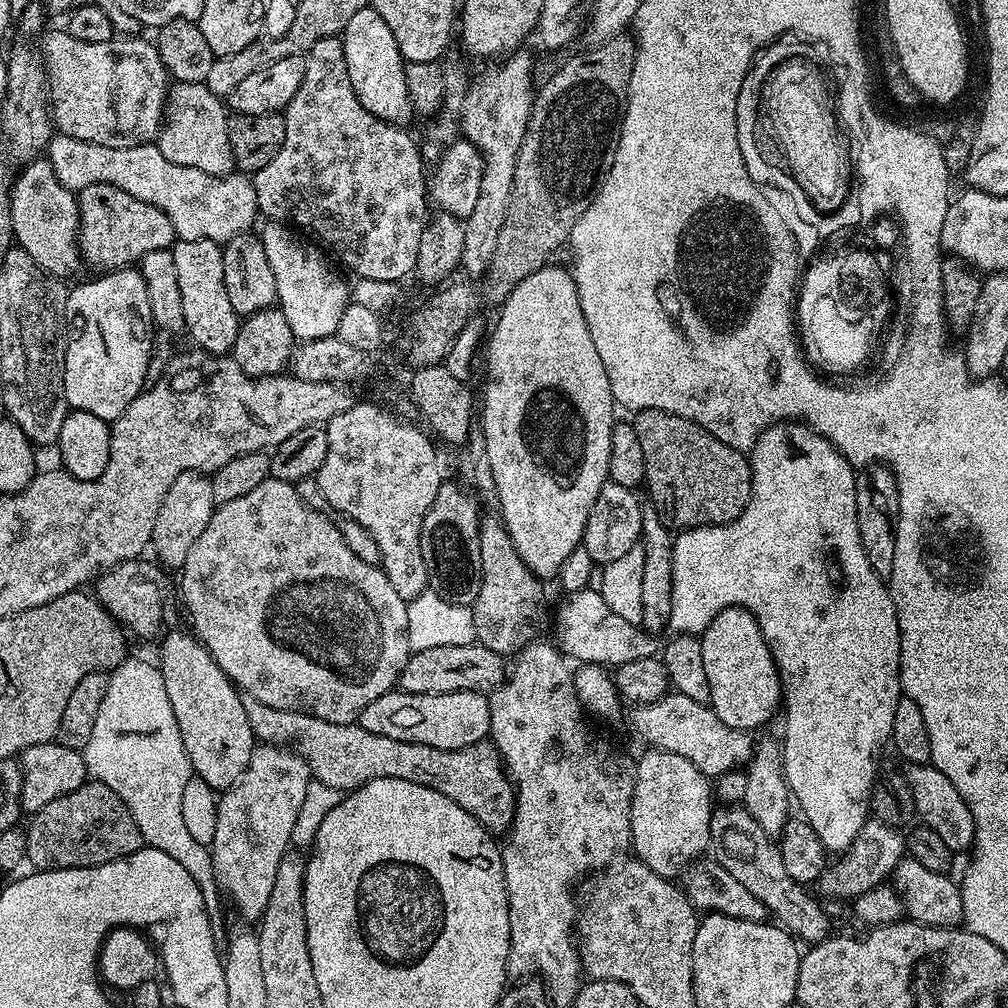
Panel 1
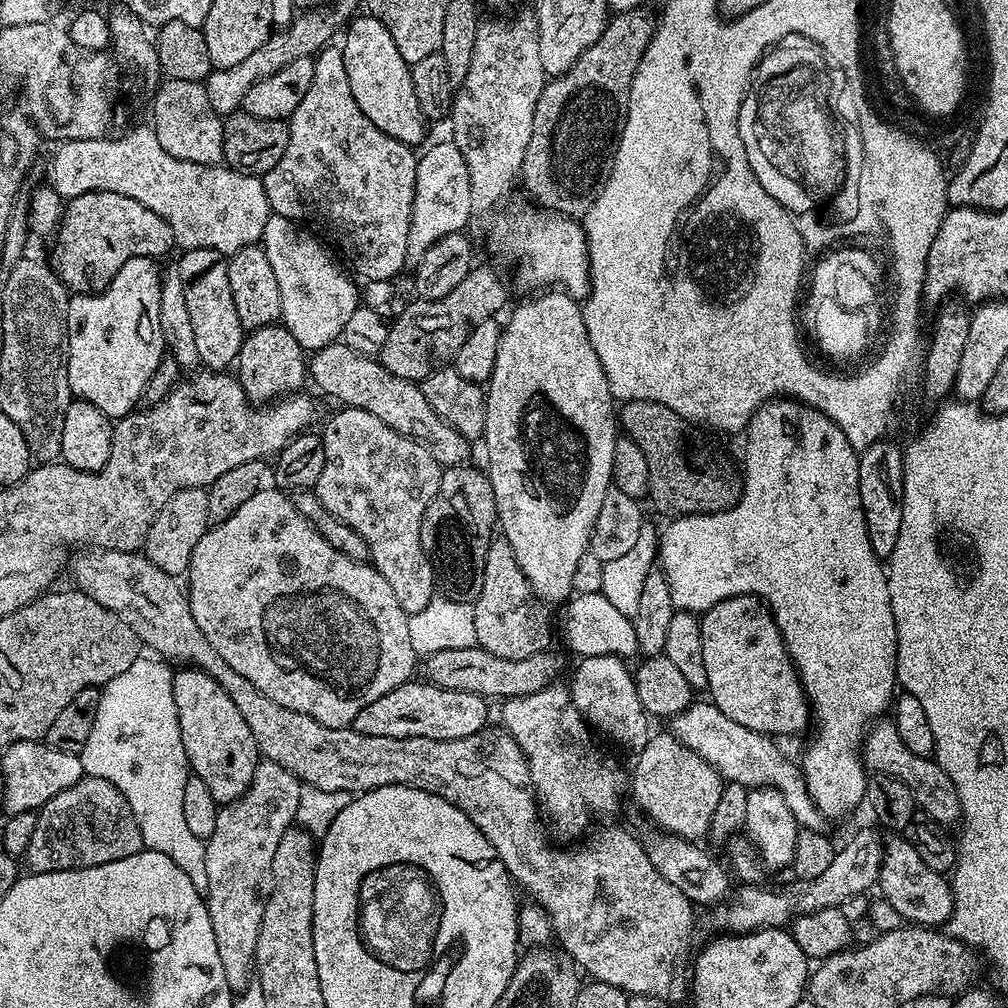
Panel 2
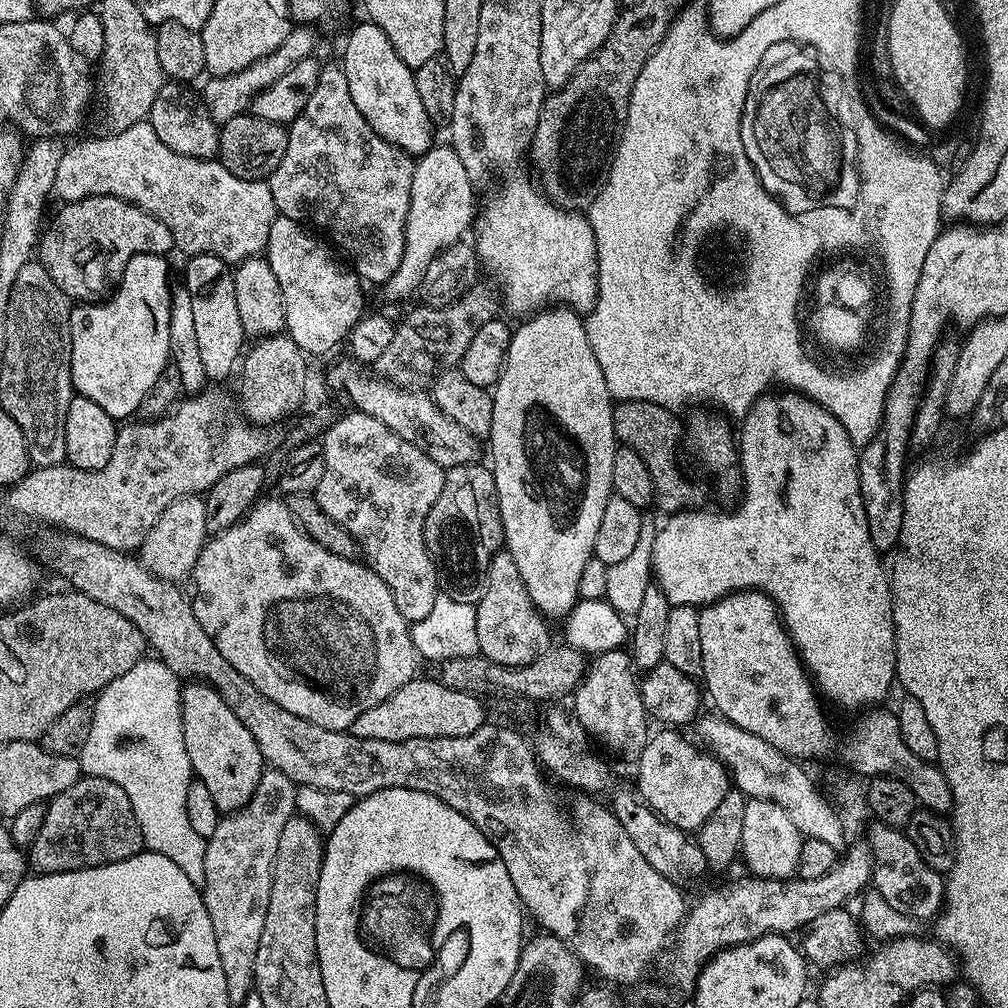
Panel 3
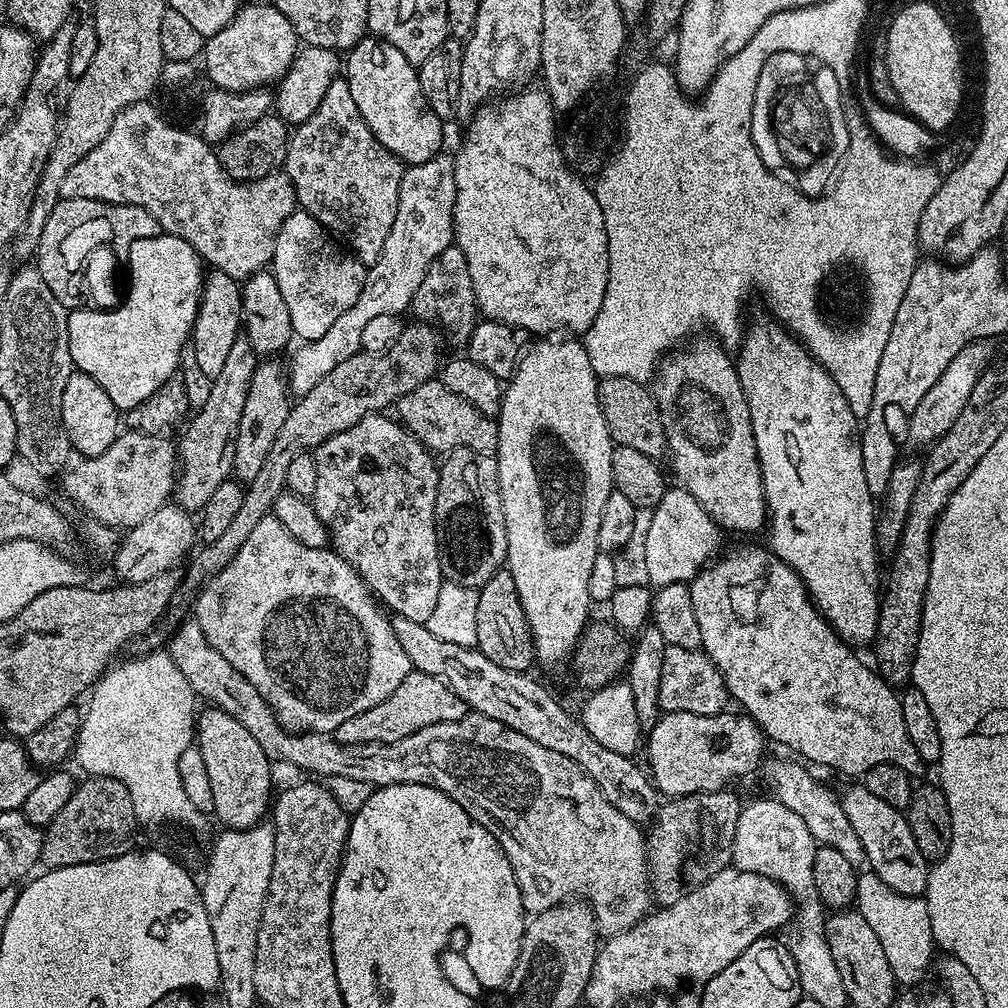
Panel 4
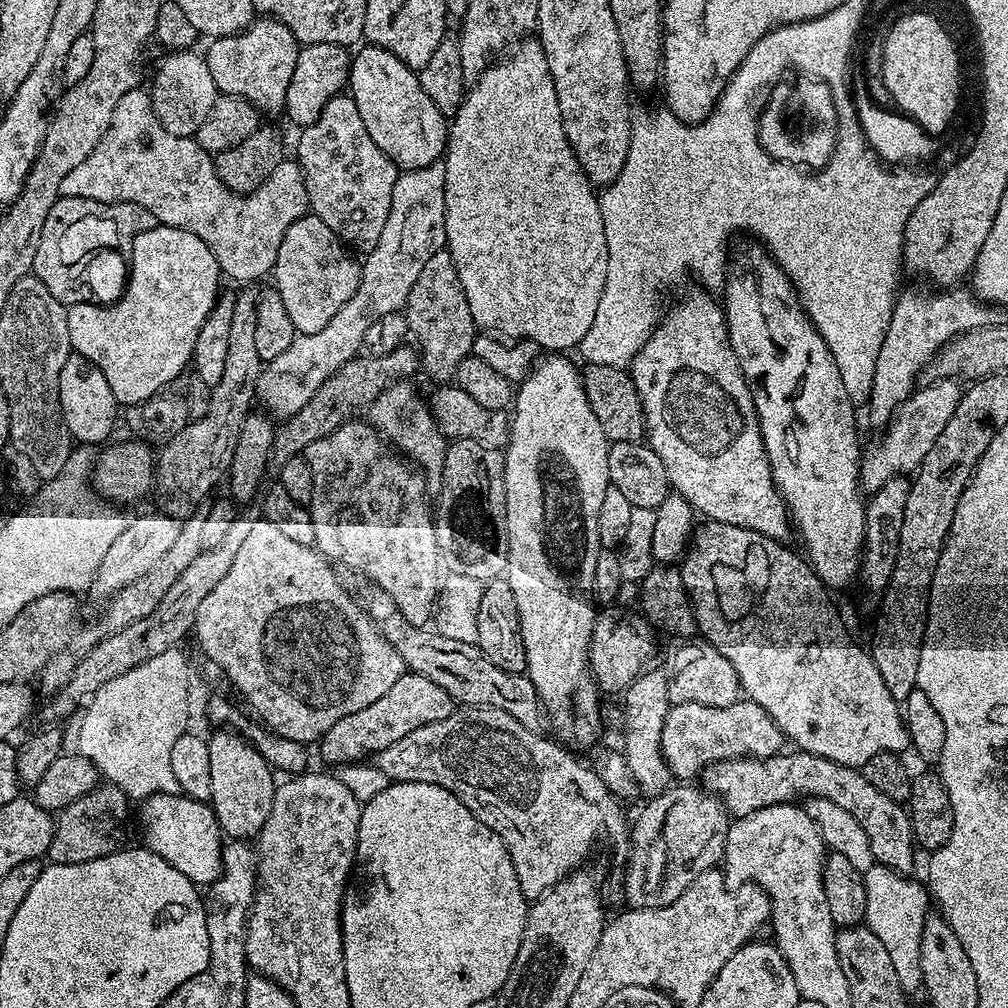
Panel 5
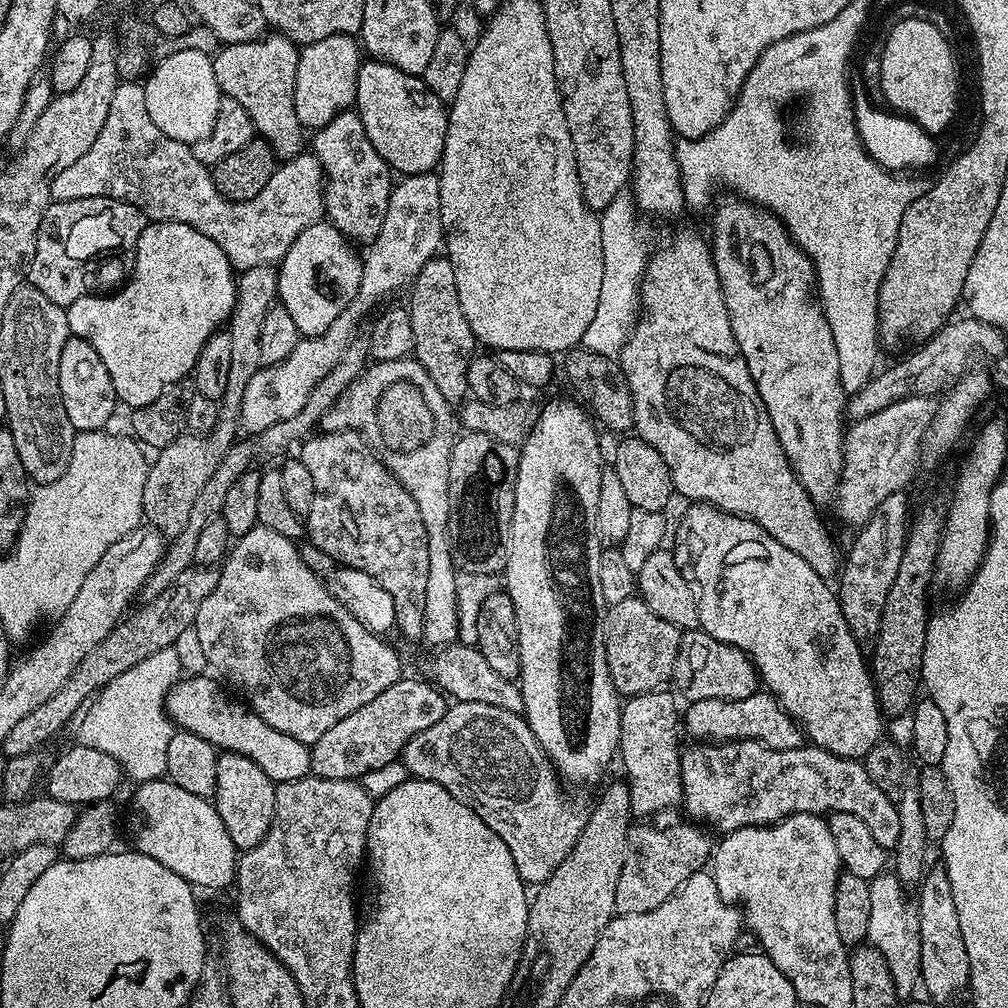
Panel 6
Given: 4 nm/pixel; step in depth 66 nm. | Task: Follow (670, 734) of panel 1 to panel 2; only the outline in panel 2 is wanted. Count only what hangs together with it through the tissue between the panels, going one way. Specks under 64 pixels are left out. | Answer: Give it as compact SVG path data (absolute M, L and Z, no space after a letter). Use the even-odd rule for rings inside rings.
M693 702L686 710L671 717L671 735L681 740L694 754L703 758L711 768L716 769L721 780L741 784L743 788L773 788L782 794L786 806L790 806L790 814L794 814L797 825L801 829L809 828L815 832L824 832L826 817L820 813L814 798L810 798L810 790L804 781L804 773L800 771L795 759L787 760L780 753L780 748L771 736L763 736L760 732L750 730L734 722L734 718L726 718L722 710L711 702L699 704Z

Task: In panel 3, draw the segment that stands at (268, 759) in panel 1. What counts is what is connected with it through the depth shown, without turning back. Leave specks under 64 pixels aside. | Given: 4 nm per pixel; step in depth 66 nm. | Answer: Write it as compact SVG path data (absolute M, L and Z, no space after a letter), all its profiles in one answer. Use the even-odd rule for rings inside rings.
M265 770L262 778L258 782L258 790L254 792L252 798L246 807L233 814L225 815L219 822L218 826L214 826L214 834L207 837L208 845L206 846L206 878L202 895L204 905L210 914L210 926L214 926L214 942L218 944L218 958L222 958L222 974L226 978L226 990L228 991L228 1001L233 1006L243 1005L244 999L254 991L254 981L256 979L256 955L258 954L258 942L262 938L262 926L266 926L266 906L270 906L270 886L272 885L272 867L274 866L274 858L278 854L278 838L282 838L282 830L286 826L289 817L294 814L296 808L296 790L297 785L291 776L282 774L275 770Z

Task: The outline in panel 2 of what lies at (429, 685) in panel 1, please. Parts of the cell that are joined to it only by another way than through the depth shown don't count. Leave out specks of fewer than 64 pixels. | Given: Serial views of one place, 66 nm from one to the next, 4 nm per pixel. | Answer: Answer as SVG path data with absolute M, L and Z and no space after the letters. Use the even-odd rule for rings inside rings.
M479 646L466 650L438 650L429 652L422 660L423 679L429 685L445 688L446 690L462 690L469 696L493 698L511 698L525 696L537 692L547 684L559 681L560 671L564 668L564 660L556 650L539 652L530 658L511 660L498 658L498 654L490 654Z

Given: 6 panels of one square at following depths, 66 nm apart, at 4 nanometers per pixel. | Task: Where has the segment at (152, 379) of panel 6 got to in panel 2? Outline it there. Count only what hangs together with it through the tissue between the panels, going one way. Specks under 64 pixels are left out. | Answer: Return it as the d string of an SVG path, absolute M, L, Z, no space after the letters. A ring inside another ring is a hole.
M151 256L130 258L130 262L126 262L126 266L122 266L122 270L118 270L118 274L114 274L110 286L103 288L100 293L76 294L68 301L68 381L72 387L72 395L77 400L85 400L94 406L98 406L98 410L102 410L102 414L106 414L110 418L127 416L141 403L144 388L150 382L151 375L154 374L154 370L158 369L158 364L166 353L164 331L160 325L160 277L162 268L161 265L156 264L159 263Z

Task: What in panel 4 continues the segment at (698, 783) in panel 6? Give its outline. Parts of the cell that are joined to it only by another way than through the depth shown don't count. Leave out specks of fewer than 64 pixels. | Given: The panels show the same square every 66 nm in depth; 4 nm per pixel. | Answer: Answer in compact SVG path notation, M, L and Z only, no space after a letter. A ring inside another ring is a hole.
M856 782L853 788L848 788L845 792L839 793L842 810L846 810L846 818L850 818L850 826L858 833L858 839L862 842L862 850L867 867L878 876L892 890L900 895L923 897L928 889L928 874L930 871L930 861L922 858L922 850L918 850L918 845L914 843L914 834L910 834L910 822L907 815L901 809L890 806L890 802L882 802L882 798L877 798L875 794L870 794L870 790L864 788L863 783Z

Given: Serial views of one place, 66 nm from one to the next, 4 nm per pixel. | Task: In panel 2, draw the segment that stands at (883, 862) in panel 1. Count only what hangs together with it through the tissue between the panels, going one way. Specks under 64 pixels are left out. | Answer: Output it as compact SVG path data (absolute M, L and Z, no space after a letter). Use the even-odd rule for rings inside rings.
M860 828L844 845L841 843L830 867L818 874L818 878L792 882L788 889L759 888L761 885L756 882L740 886L736 900L729 899L711 909L712 924L717 928L715 931L720 934L743 934L758 932L762 928L784 928L791 925L797 914L817 912L823 908L840 908L847 900L862 895L871 884L873 887L879 881L884 853L884 840L879 836L881 833L872 828Z

